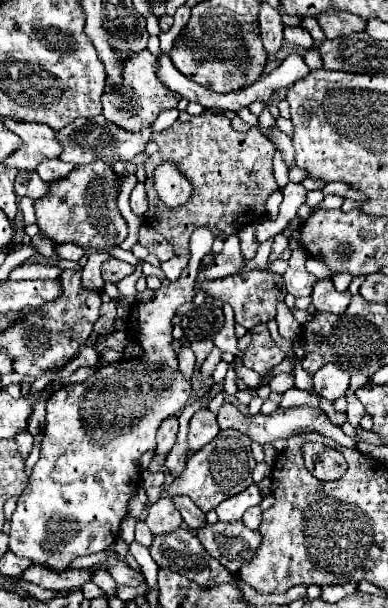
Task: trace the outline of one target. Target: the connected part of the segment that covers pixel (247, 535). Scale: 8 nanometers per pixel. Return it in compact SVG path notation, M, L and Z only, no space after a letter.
M217 522L207 524L197 532L203 548L221 562L231 574L237 574L243 564L253 560L257 548L261 546L261 532L249 530L239 522Z

